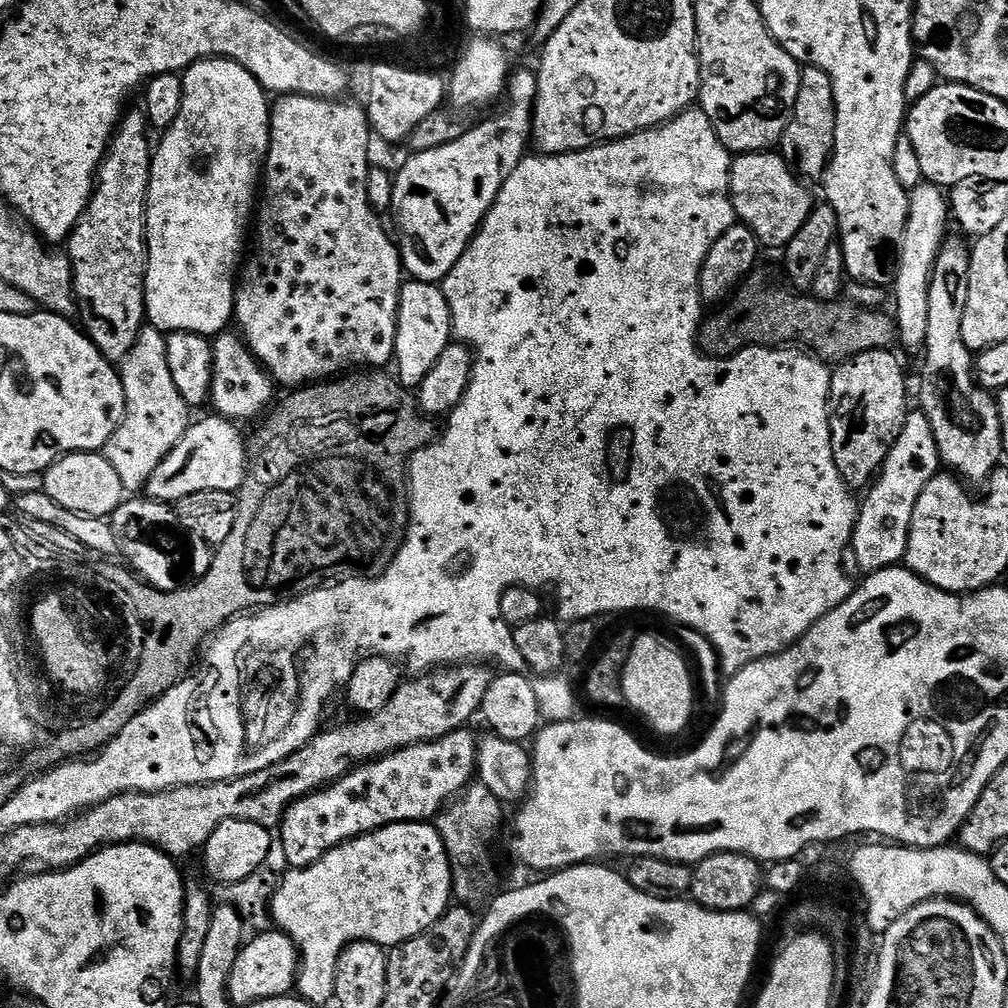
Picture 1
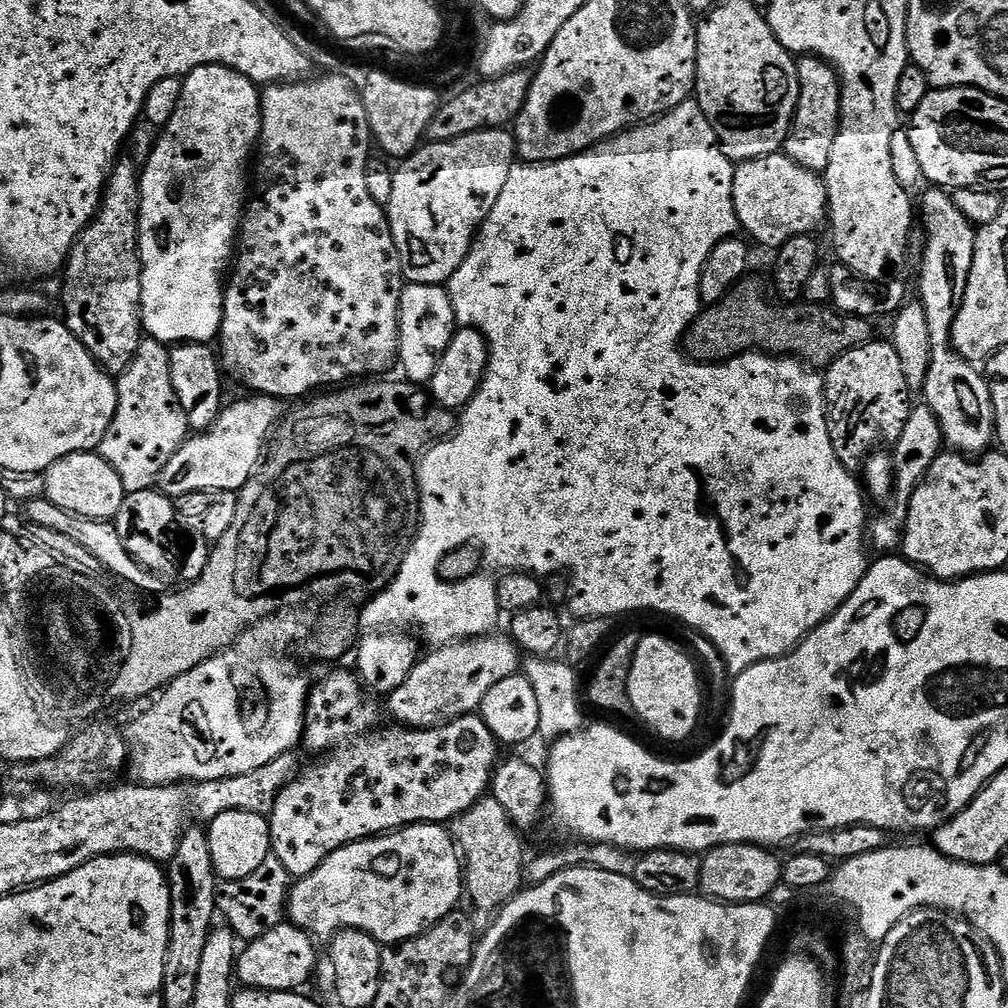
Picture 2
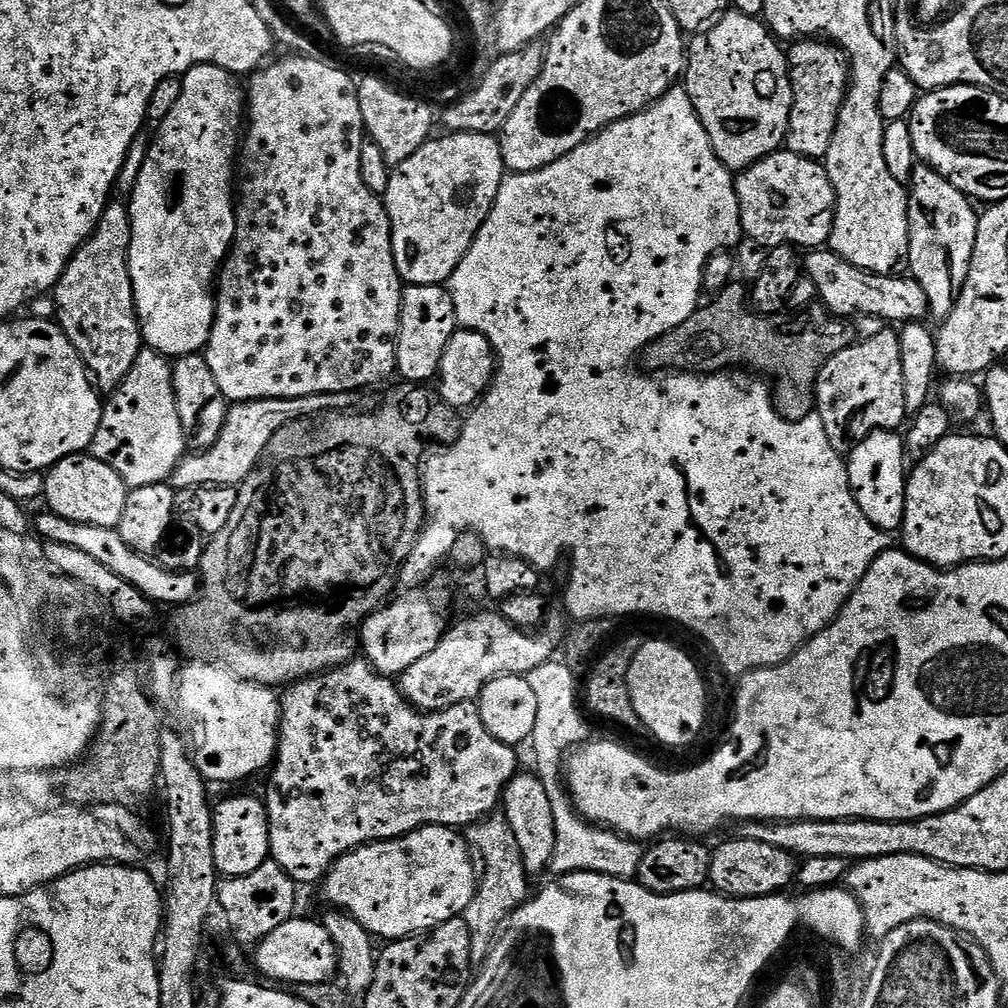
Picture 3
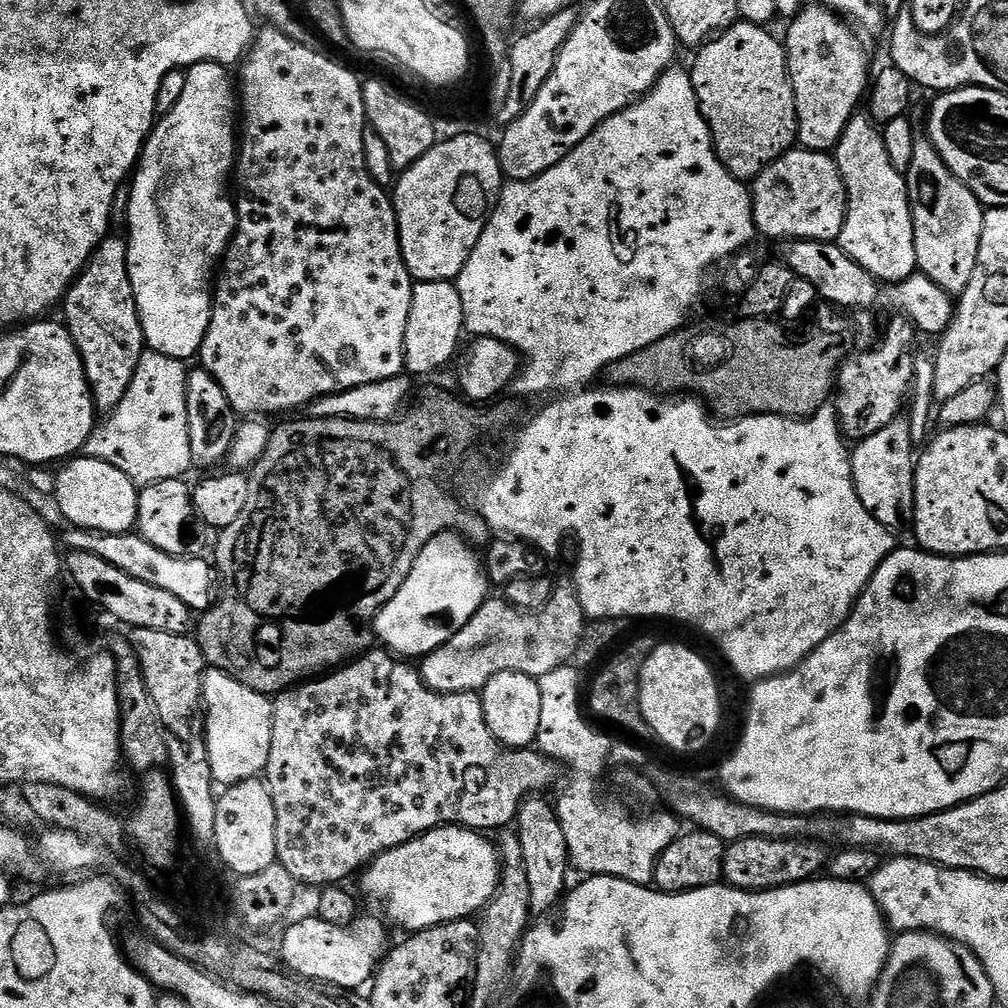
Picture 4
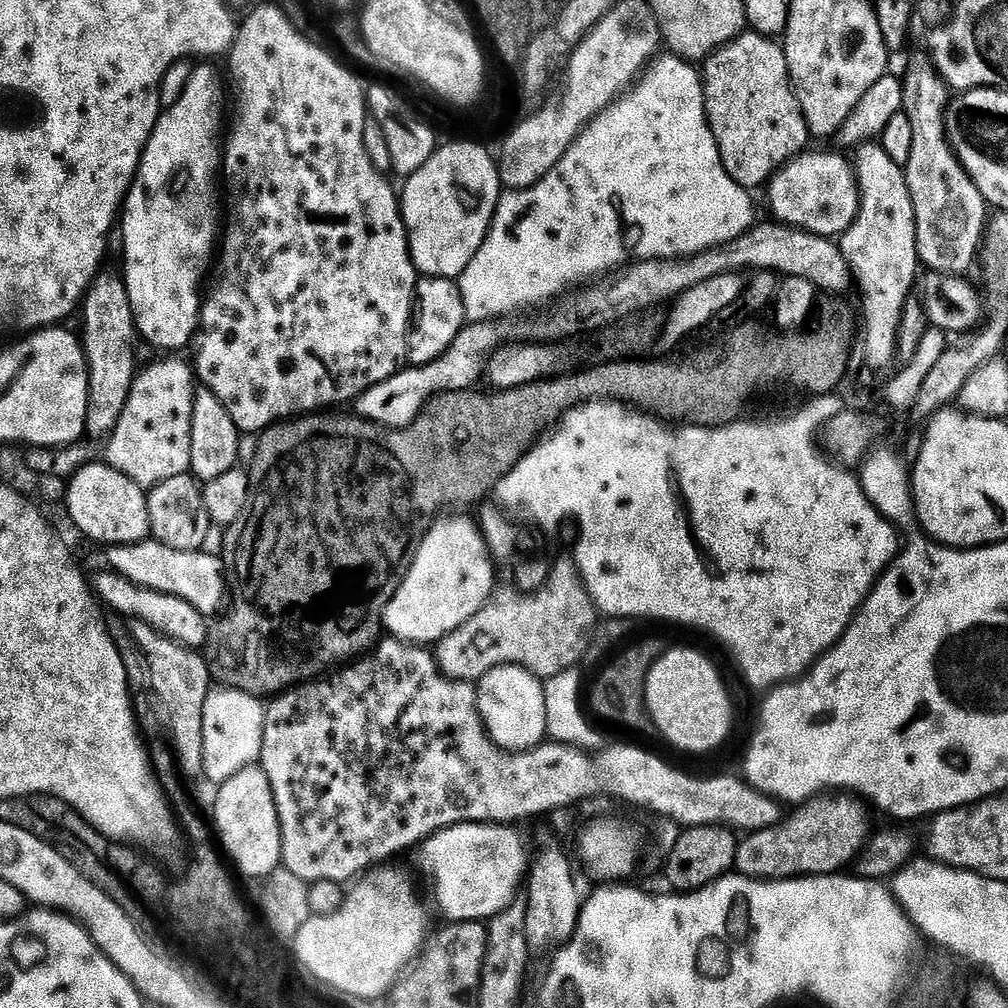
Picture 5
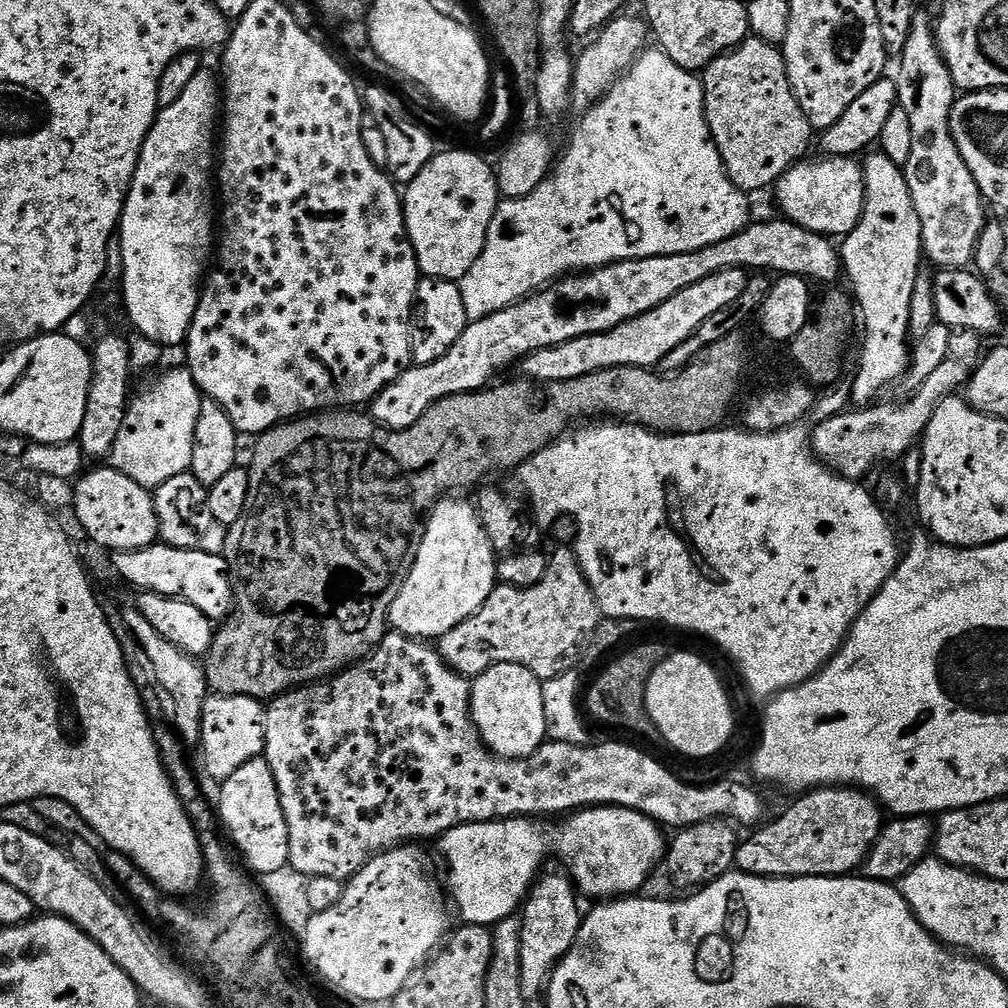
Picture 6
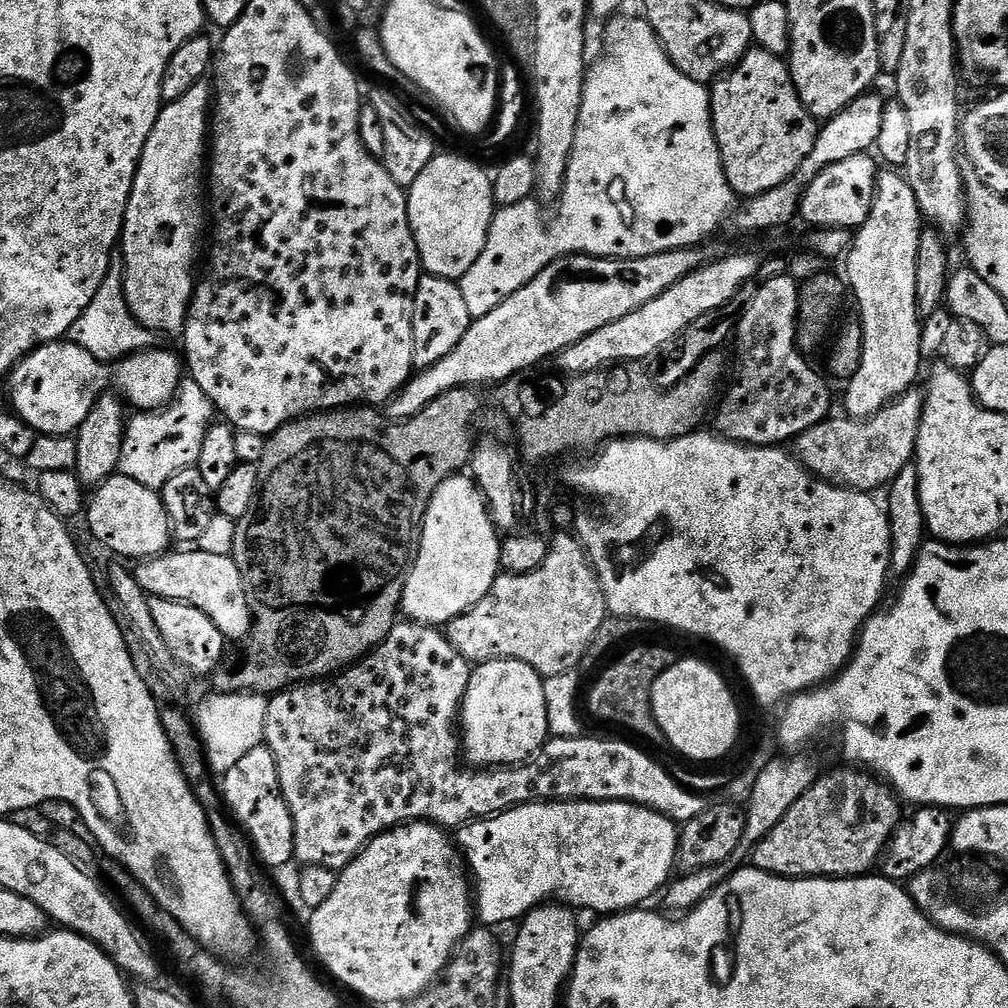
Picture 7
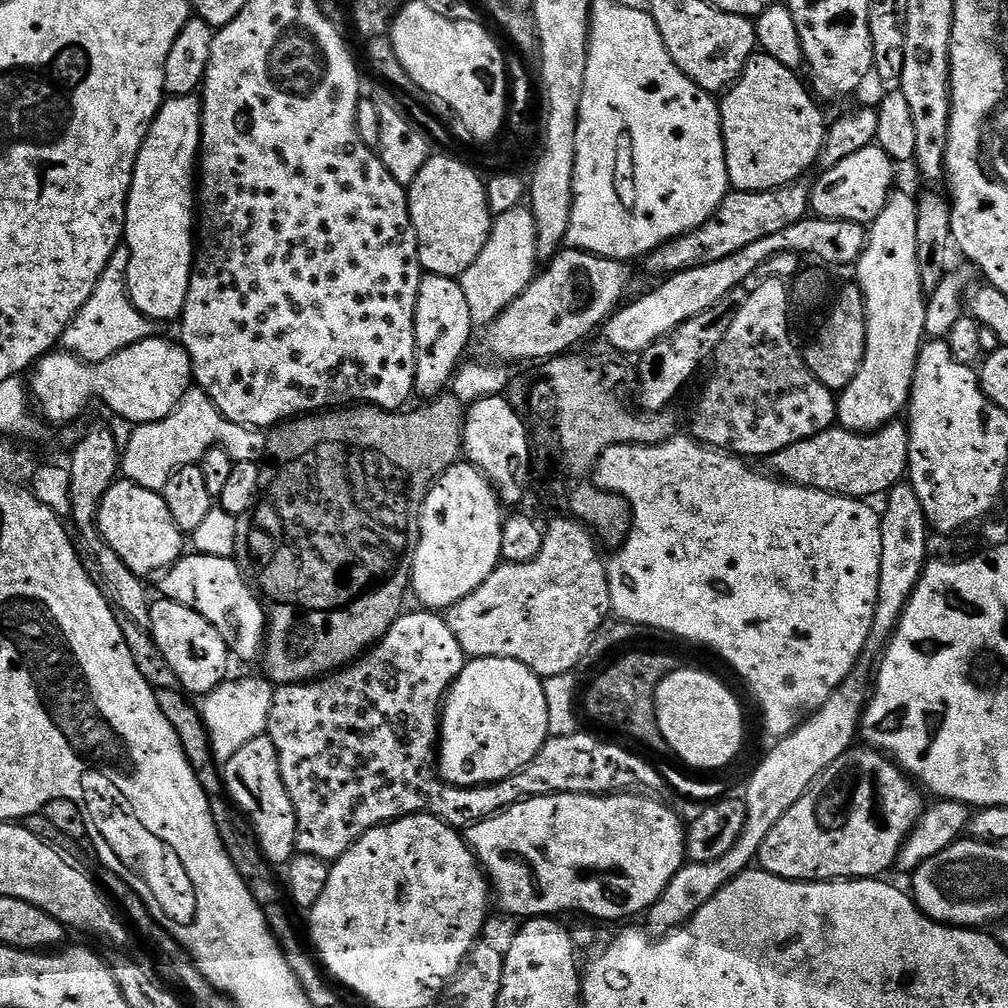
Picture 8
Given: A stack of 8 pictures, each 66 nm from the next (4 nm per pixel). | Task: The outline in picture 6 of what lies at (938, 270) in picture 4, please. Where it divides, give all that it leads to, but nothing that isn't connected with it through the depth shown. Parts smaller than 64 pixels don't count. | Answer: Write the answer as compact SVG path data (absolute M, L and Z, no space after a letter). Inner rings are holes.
M922 18L912 21L912 33L898 64L900 69L894 73L896 99L898 107L910 117L913 135L910 158L902 167L918 214L923 255L927 259L929 256L940 270L967 269L973 263L976 243L986 223L986 204L950 130L952 106L958 99L957 86L944 65L933 29Z

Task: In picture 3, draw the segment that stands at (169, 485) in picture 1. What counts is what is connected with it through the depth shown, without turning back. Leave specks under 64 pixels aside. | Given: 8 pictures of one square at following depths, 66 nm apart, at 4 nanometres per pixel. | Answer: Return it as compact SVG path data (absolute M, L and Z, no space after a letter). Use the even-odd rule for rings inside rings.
M327 392L326 394L310 394L306 398L266 398L265 400L245 400L236 402L228 409L226 426L222 432L222 438L209 448L193 451L185 455L180 465L172 472L170 481L173 488L200 488L203 484L230 484L240 486L244 479L255 473L259 463L264 459L264 451L268 448L270 438L295 420L308 420L312 416L323 416L330 412L346 412L355 409L355 404L362 398L360 392Z

